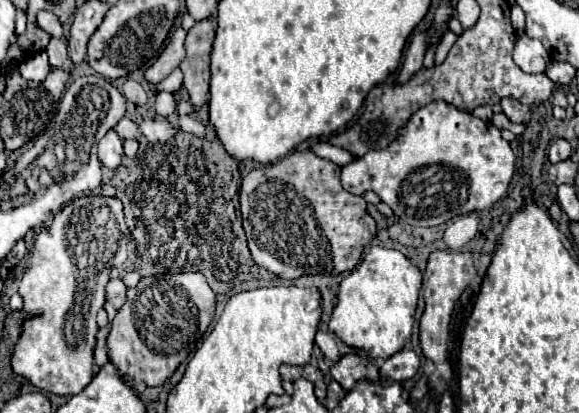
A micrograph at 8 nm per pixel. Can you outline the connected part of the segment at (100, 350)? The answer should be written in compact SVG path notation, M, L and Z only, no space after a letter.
M106 327L99 329L95 345L95 364L97 364L97 366L105 366L105 364L109 362L109 354L107 354L106 346L107 336L108 329Z

